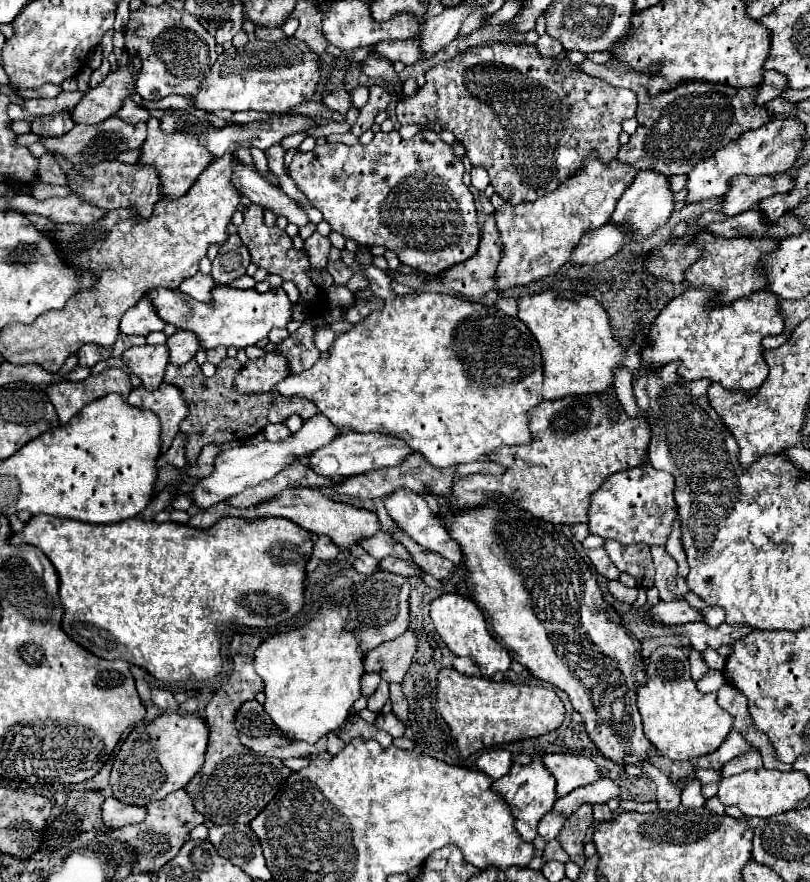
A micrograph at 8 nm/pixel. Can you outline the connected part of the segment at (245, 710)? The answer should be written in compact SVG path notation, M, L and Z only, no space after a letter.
M247 701L241 705L235 717L239 739L243 745L253 749L257 755L265 757L277 757L277 759L289 759L289 757L305 757L311 753L323 753L327 751L327 737L323 737L313 747L303 741L293 741L285 737L273 721L269 721L269 715L265 713L263 705L257 701Z

